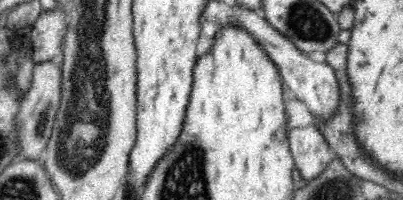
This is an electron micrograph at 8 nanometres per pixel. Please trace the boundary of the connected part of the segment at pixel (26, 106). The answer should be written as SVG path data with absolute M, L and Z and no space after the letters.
M61 59L38 62L33 65L33 79L29 90L24 94L17 115L20 126L19 142L25 157L28 160L38 160L42 151L48 145L56 127L56 118L60 109L62 70Z

